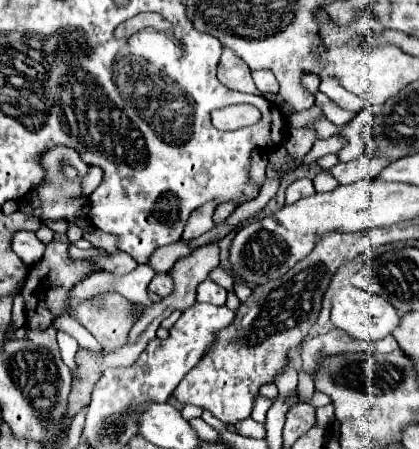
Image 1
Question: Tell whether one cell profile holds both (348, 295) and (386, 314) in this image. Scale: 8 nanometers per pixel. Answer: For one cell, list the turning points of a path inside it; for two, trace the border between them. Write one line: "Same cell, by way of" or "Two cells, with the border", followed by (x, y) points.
Same cell, by way of (376, 331)

